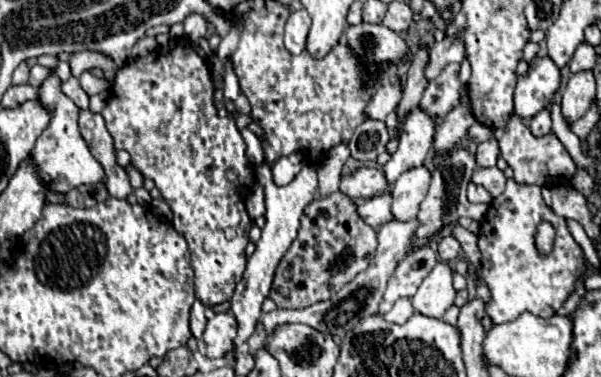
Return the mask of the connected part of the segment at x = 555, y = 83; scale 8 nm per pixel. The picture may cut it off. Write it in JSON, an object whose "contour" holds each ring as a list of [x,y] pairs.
{"contour":[[[550,56],[534,58],[530,62],[530,70],[518,78],[514,92],[514,114],[520,118],[532,118],[542,108],[548,108],[560,88],[560,82],[560,68],[554,60],[550,60]]]}

